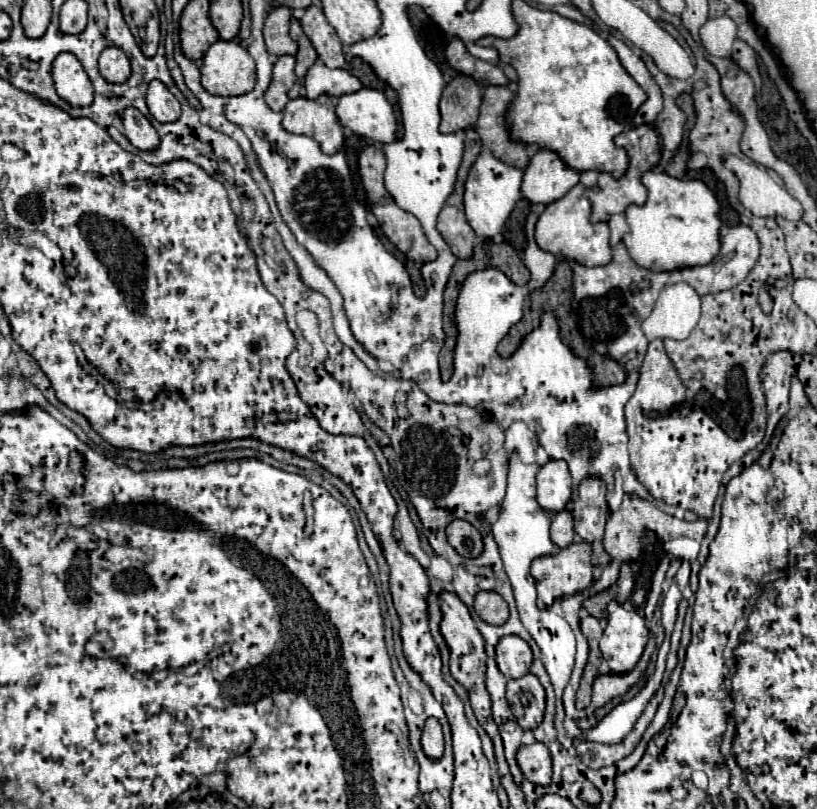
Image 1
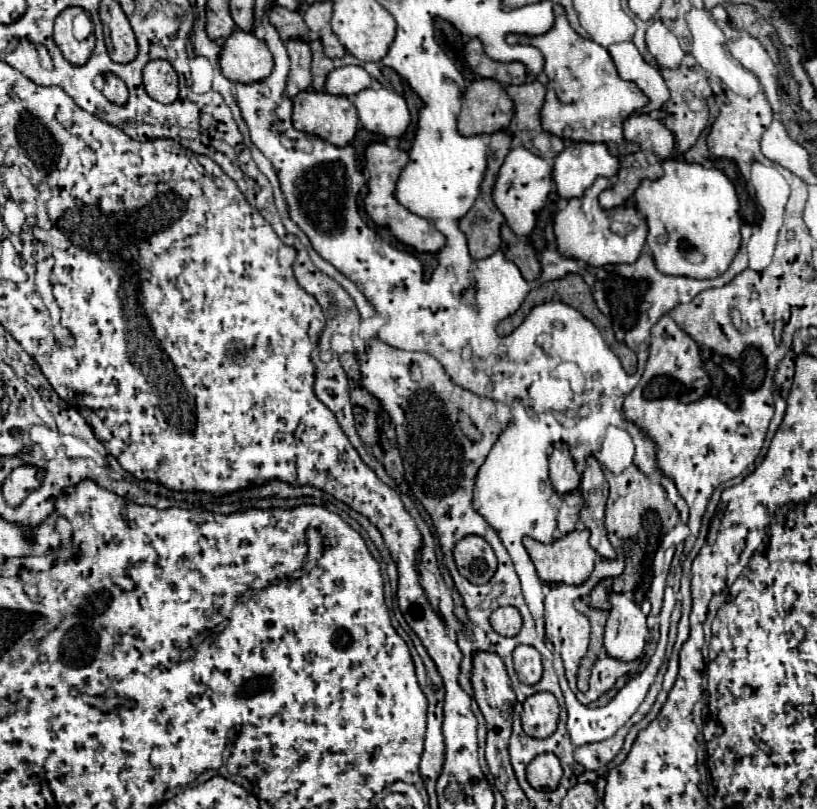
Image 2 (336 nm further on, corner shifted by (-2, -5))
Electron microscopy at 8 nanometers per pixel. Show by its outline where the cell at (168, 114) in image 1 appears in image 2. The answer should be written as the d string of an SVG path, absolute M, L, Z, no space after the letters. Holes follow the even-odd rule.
M165 59L149 61L143 69L145 91L159 103L173 103L177 99L177 73Z

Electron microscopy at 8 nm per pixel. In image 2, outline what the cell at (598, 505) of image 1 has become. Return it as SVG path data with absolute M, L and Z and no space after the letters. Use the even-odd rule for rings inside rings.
M587 457L587 465L581 477L581 495L585 505L581 507L581 521L591 531L591 547L605 559L615 559L615 549L607 539L605 529L605 501L607 501L607 481L603 477L601 465L595 457Z

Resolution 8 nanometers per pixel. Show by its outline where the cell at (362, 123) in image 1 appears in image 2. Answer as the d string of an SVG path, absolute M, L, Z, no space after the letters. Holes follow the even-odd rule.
M383 87L363 89L353 97L353 105L357 107L363 127L371 133L401 137L411 123L407 101L399 93Z

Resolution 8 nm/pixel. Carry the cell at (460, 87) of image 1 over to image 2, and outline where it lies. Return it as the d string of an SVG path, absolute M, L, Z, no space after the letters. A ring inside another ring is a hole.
M477 79L465 91L459 113L459 133L467 137L505 131L513 113L513 101L503 85L493 79Z

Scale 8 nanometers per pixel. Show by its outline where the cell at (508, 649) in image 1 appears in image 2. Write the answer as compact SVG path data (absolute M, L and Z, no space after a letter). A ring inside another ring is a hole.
M529 645L515 647L513 663L515 663L515 671L521 683L535 685L541 679L543 665L541 665L541 655L539 651L535 651L535 647L529 647Z

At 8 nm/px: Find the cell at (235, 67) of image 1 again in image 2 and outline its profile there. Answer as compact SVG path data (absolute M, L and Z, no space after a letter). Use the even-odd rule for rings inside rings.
M235 29L219 57L221 73L237 83L263 81L273 71L273 55L265 41L249 31Z

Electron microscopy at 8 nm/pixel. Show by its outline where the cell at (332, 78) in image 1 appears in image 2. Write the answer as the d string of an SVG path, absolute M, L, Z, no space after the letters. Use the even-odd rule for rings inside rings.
M345 65L345 67L333 69L329 73L327 83L325 83L325 91L331 95L351 97L351 95L357 95L359 91L371 87L371 81L373 79L369 77L369 73L363 67Z

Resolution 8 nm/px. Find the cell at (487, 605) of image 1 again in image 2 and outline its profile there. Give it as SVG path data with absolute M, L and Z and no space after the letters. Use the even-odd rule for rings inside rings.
M499 607L491 613L491 627L503 637L517 635L521 631L521 625L521 613L515 607Z

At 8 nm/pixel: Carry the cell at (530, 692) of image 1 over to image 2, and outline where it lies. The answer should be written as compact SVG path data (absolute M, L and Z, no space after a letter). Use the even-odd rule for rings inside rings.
M535 693L523 703L523 731L531 737L549 737L559 723L561 707L551 693Z

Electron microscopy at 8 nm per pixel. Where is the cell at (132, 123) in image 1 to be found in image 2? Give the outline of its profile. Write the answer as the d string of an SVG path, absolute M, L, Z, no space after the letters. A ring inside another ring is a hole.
M113 73L105 75L105 85L103 85L103 95L113 101L113 103L127 103L127 85Z

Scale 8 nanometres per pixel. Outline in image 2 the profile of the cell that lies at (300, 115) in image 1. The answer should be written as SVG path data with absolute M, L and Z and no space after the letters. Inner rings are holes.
M301 91L293 99L293 125L299 131L307 131L313 135L319 135L327 139L331 145L345 147L357 131L357 109L345 95L331 95L331 93L319 93L319 91Z

